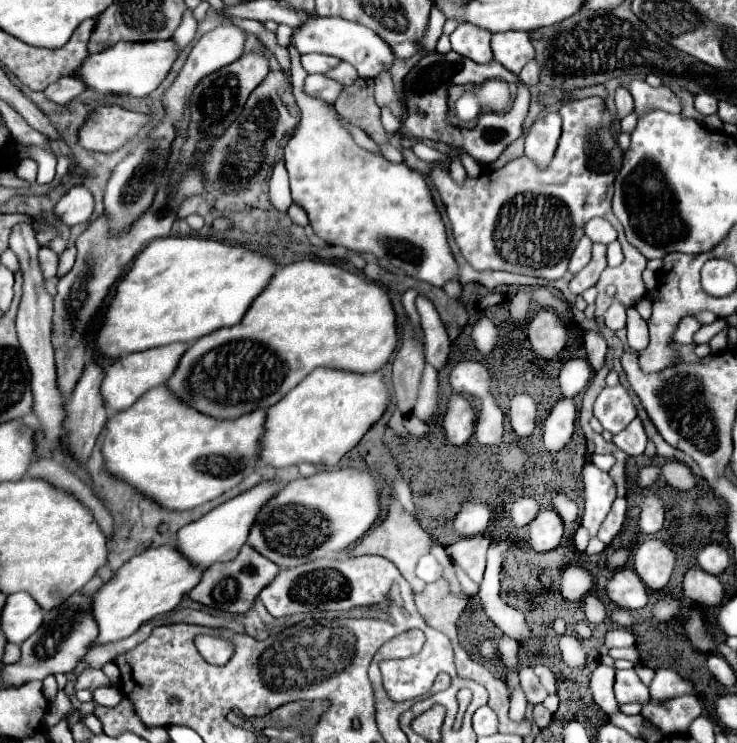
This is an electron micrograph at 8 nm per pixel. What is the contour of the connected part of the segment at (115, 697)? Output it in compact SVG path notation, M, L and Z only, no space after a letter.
M100 687L94 691L94 701L104 707L116 707L122 699L122 691L118 687Z

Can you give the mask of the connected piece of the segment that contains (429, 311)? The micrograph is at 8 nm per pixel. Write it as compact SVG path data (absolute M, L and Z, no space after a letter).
M416 297L416 309L420 315L420 327L424 331L424 355L426 361L442 369L446 365L448 353L450 353L450 339L446 335L446 329L438 317L436 307L426 297Z

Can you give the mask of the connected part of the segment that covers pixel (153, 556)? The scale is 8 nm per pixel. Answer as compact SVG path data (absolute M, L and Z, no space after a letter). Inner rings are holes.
M172 545L152 547L132 557L94 593L92 615L98 625L98 637L94 645L108 645L130 637L142 623L160 613L172 611L184 593L188 593L202 577L202 571L192 567Z

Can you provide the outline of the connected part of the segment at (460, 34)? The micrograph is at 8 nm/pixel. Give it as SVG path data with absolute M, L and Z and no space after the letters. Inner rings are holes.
M464 23L454 29L454 33L450 35L450 43L458 55L470 57L472 61L478 61L478 63L488 63L492 61L490 37L492 37L490 31Z

